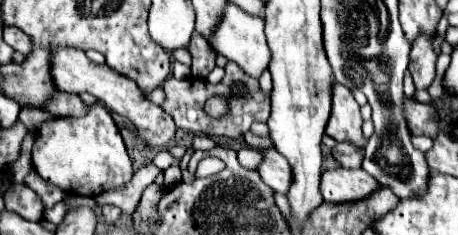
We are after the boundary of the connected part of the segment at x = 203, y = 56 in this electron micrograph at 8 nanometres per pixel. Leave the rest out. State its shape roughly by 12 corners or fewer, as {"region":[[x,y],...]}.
{"region":[[192,35],[192,75],[206,77],[216,67],[216,51]]}

